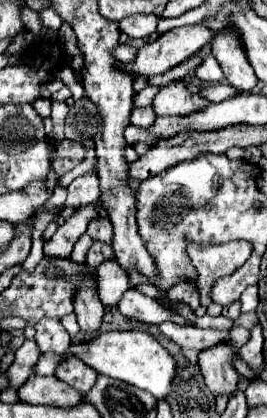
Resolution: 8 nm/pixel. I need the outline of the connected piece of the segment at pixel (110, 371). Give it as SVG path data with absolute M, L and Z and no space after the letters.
M137 329L107 331L107 333L97 333L91 339L81 339L81 341L77 339L59 357L51 351L47 351L47 355L41 355L39 363L35 365L35 373L37 375L53 375L57 365L63 363L67 357L73 357L73 355L79 357L89 367L93 367L99 375L107 375L107 377L125 381L129 385L135 385L139 389L145 389L145 391L153 393L157 399L165 399L171 391L171 381L173 381L173 375L175 375L175 359L147 331L137 331Z

